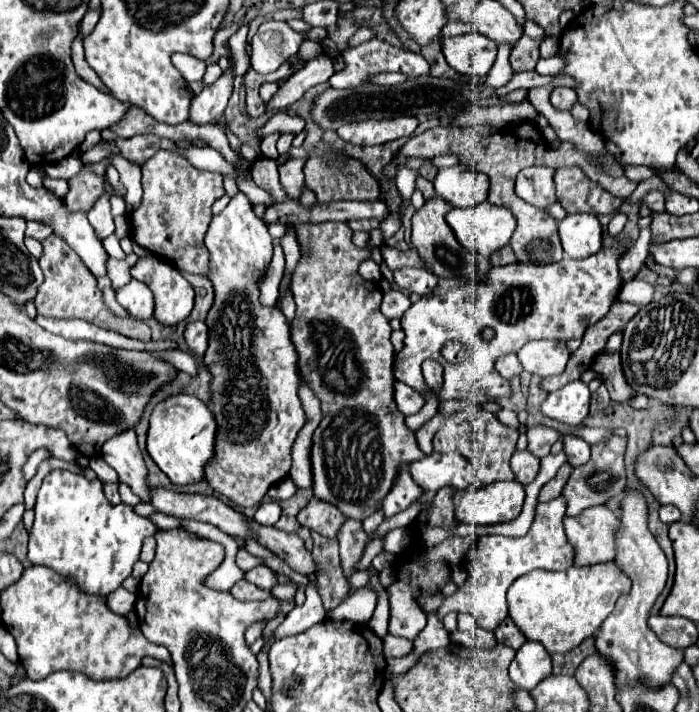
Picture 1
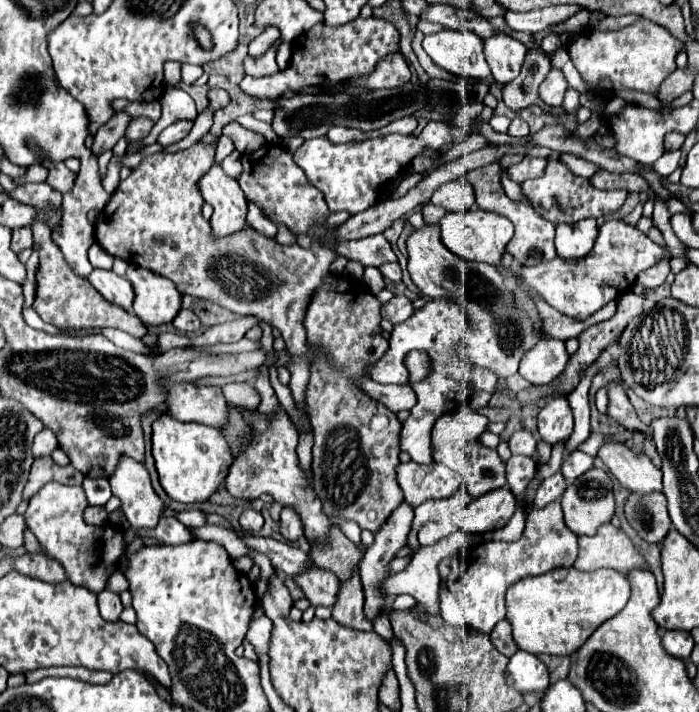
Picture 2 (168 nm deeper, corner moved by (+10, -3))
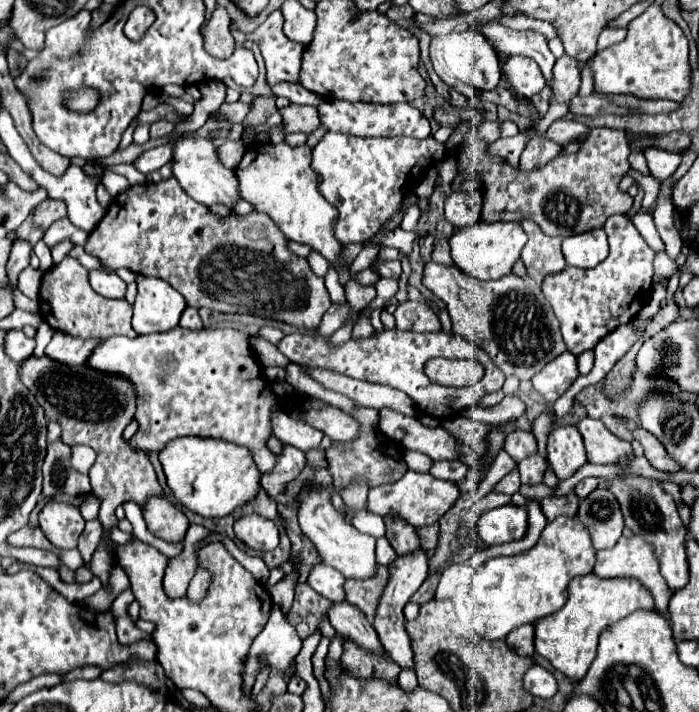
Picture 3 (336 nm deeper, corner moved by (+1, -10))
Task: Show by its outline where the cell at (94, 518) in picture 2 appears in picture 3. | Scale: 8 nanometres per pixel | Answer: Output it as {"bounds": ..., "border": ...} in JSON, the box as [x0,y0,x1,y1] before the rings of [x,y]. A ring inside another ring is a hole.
{"bounds":[77,520,103,566],"border":[[[99,520],[87,522],[83,534],[79,536],[79,546],[77,546],[79,552],[81,552],[81,558],[83,558],[83,564],[85,564],[85,566],[89,566],[91,556],[93,556],[95,548],[97,548],[99,542],[101,542],[101,536],[103,536],[103,526],[101,526],[101,522],[99,522]]]}

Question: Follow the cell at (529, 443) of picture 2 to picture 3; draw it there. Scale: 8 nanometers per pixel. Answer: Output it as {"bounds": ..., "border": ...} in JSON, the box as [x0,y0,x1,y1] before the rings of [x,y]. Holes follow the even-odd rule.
{"bounds":[505,430,537,462],"border":[[[513,430],[511,434],[507,434],[505,452],[507,452],[515,462],[521,462],[523,458],[527,458],[527,456],[531,456],[531,454],[537,452],[535,436],[533,436],[529,430]]]}

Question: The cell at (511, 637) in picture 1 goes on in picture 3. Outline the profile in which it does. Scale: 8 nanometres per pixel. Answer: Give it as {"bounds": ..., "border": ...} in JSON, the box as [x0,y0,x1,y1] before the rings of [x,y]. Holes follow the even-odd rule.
{"bounds":[507,624,535,656],"border":[[[523,624],[507,634],[507,644],[521,656],[533,656],[533,638],[535,638],[535,626]]]}

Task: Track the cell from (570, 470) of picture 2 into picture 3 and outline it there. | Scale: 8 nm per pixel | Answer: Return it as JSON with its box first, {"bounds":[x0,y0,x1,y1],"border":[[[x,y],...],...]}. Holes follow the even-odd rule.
{"bounds":[575,478,599,498],"border":[[[585,478],[585,480],[581,480],[581,482],[575,486],[575,494],[577,494],[579,498],[587,498],[597,486],[599,486],[599,478]]]}

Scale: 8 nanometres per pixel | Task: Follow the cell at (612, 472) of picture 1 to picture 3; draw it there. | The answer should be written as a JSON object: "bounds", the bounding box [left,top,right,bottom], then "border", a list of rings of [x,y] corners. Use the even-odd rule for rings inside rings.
{"bounds":[577,486,625,550],"border":[[[599,486],[587,498],[581,500],[577,520],[587,526],[587,530],[591,532],[593,546],[597,550],[615,546],[625,528],[623,514],[615,496],[603,486]]]}

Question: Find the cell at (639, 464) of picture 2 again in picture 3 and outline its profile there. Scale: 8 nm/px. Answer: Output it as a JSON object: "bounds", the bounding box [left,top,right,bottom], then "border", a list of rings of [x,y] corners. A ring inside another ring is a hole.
{"bounds":[577,418,631,464],"border":[[[583,418],[577,424],[579,434],[583,436],[587,448],[587,460],[593,464],[613,464],[631,454],[631,444],[613,436],[601,420]]]}

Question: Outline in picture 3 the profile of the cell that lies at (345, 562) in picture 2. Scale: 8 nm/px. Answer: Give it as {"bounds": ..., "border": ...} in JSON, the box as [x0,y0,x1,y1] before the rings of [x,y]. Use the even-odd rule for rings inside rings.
{"bounds":[347,566,387,622],"border":[[[379,566],[377,576],[371,580],[347,580],[347,602],[357,606],[371,622],[375,618],[375,604],[379,604],[379,596],[383,596],[383,588],[387,586],[387,568]]]}

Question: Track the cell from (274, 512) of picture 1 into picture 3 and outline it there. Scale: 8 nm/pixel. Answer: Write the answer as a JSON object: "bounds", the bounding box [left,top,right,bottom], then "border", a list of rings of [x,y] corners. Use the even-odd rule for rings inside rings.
{"bounds":[233,514,279,552],"border":[[[247,514],[247,516],[237,518],[233,524],[233,532],[239,542],[243,542],[245,546],[253,550],[269,552],[277,548],[279,544],[279,532],[277,532],[275,522],[259,514]]]}

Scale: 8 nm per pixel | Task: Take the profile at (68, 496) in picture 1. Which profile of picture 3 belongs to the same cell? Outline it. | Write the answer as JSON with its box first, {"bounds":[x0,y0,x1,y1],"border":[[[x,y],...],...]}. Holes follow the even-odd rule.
{"bounds":[39,502,85,548],"border":[[[47,502],[39,512],[39,528],[55,548],[75,548],[85,520],[75,506]]]}

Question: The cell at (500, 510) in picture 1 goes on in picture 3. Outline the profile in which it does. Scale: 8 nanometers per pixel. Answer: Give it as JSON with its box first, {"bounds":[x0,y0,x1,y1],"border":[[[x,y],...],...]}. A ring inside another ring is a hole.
{"bounds":[477,506,527,546],"border":[[[501,506],[481,514],[477,534],[487,546],[521,540],[527,532],[527,510],[523,506]]]}

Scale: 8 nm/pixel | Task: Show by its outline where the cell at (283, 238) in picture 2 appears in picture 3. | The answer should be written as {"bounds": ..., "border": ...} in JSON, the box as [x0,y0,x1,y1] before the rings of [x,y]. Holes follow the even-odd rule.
{"bounds":[307,251,329,277],"border":[[[312,251],[307,257],[307,261],[315,275],[325,277],[329,268],[329,263],[321,254]]]}

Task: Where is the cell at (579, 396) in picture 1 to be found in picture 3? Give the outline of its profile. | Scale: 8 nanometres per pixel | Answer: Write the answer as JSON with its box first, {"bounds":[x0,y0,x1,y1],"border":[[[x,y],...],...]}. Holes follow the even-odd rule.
{"bounds":[547,426,585,480],"border":[[[559,426],[547,440],[547,462],[557,480],[573,476],[585,462],[585,446],[575,426]]]}

